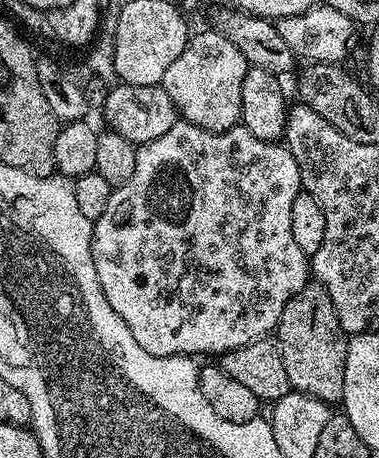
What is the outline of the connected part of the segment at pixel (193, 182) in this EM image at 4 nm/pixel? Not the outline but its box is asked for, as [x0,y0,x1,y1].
[91,122,309,357]

